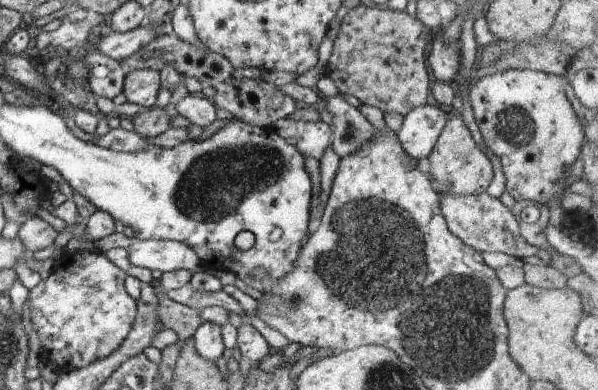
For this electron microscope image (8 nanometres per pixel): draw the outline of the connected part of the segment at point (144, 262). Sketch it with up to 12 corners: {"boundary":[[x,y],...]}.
{"boundary":[[134,239],[137,267],[203,272],[201,257],[179,241]]}

